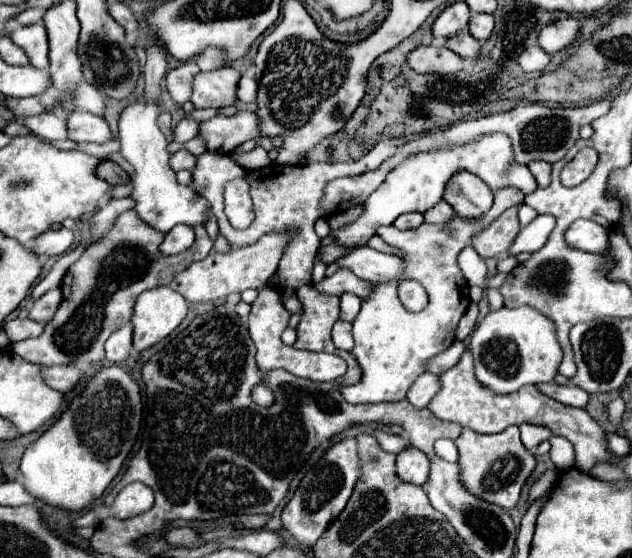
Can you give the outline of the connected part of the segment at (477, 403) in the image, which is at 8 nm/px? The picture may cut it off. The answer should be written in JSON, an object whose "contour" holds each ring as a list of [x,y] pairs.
{"contour":[[[465,351],[461,361],[453,369],[441,375],[441,385],[443,385],[441,391],[429,401],[427,409],[443,421],[455,421],[477,433],[499,433],[511,425],[521,425],[521,423],[535,423],[535,425],[549,427],[555,435],[561,435],[573,443],[575,463],[585,473],[589,473],[595,463],[613,457],[613,453],[607,451],[603,429],[589,417],[585,409],[575,409],[575,407],[557,403],[555,399],[549,399],[543,393],[539,393],[535,385],[521,387],[515,393],[497,395],[489,387],[477,381],[473,373],[473,359],[469,351]]]}

